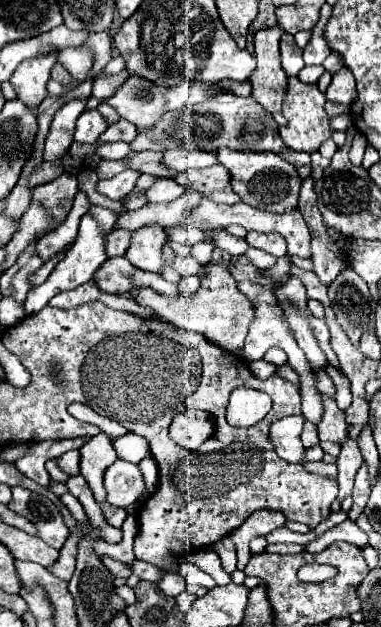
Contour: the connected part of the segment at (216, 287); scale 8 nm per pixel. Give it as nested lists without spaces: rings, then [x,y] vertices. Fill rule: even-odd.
[[[211,265],[209,273],[201,279],[201,289],[193,299],[167,299],[163,295],[157,295],[153,289],[133,289],[135,293],[135,301],[143,307],[151,307],[157,315],[161,315],[161,319],[183,327],[183,329],[191,329],[197,331],[201,335],[205,335],[211,343],[237,353],[237,349],[243,347],[245,335],[249,331],[249,325],[255,319],[255,311],[253,311],[253,303],[251,299],[241,293],[237,289],[237,281],[231,277],[231,273],[221,267],[221,265]]]

